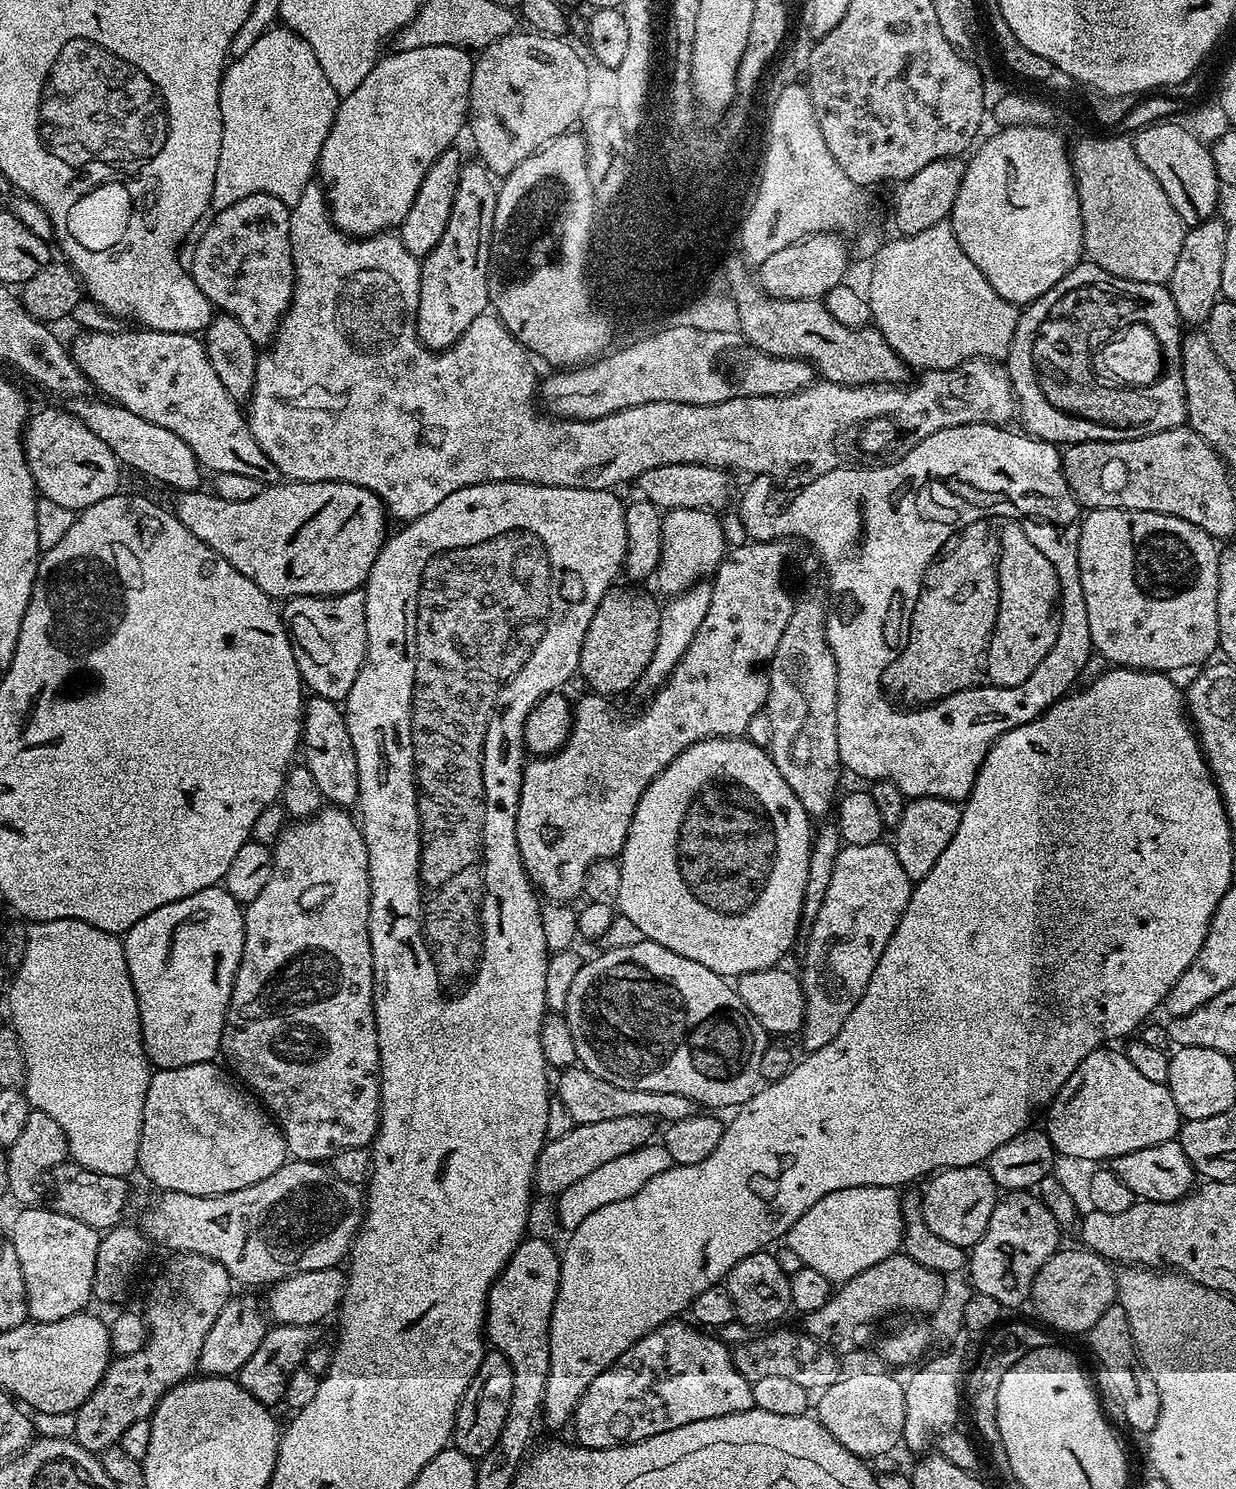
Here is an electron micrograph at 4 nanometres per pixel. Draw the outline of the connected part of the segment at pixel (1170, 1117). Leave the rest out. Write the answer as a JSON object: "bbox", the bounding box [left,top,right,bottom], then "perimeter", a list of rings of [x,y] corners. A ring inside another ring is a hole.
{"bbox":[1046,1046,1182,1162],"perimeter":[[[1105,1046],[1094,1050],[1090,1054],[1086,1054],[1086,1058],[1082,1058],[1078,1070],[1074,1070],[1074,1074],[1070,1074],[1070,1078],[1066,1078],[1062,1090],[1058,1090],[1058,1094],[1053,1098],[1052,1103],[1047,1105],[1048,1125],[1046,1125],[1046,1131],[1053,1148],[1056,1149],[1061,1157],[1069,1156],[1072,1160],[1100,1160],[1096,1162],[1111,1162],[1114,1158],[1118,1158],[1122,1154],[1130,1154],[1130,1150],[1146,1150],[1150,1146],[1158,1146],[1158,1142],[1177,1139],[1182,1117],[1178,1106],[1174,1106],[1174,1098],[1170,1094],[1168,1085],[1150,1082],[1150,1078],[1145,1078],[1143,1074],[1138,1074],[1138,1070],[1134,1070],[1134,1066],[1128,1061],[1128,1057],[1123,1051],[1111,1052],[1110,1049],[1111,1047]]]}

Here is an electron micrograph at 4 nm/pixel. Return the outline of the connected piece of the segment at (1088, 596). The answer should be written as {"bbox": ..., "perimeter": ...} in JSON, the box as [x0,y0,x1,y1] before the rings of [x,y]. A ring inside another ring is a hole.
{"bbox":[1078,508,1220,674],"perimeter":[[[1125,508],[1091,509],[1079,525],[1078,570],[1090,638],[1093,649],[1101,652],[1109,665],[1177,674],[1183,668],[1195,669],[1217,655],[1220,552],[1214,537],[1177,516]]]}

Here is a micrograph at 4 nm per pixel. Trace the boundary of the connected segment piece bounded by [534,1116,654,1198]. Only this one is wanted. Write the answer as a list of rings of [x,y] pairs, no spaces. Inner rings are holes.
[[[631,1116],[630,1118],[613,1118],[604,1122],[593,1122],[590,1125],[577,1124],[570,1134],[562,1134],[562,1138],[548,1140],[544,1149],[536,1159],[536,1175],[534,1188],[537,1193],[556,1198],[568,1186],[574,1185],[578,1179],[593,1173],[598,1166],[619,1158],[622,1154],[636,1152],[653,1139],[651,1116]]]

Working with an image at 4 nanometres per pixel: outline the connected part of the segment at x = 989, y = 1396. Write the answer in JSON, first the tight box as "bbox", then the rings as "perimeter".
{"bbox":[966,1323,1050,1470],"perimeter":[[[1001,1323],[987,1337],[987,1339],[989,1338],[988,1345],[981,1350],[980,1357],[977,1358],[976,1365],[972,1368],[972,1373],[970,1373],[970,1368],[966,1376],[967,1411],[968,1408],[972,1411],[972,1424],[976,1427],[977,1434],[984,1439],[984,1444],[988,1447],[988,1452],[992,1455],[993,1462],[1001,1470],[1007,1469],[1008,1459],[1006,1458],[1006,1450],[1002,1446],[1000,1431],[998,1430],[998,1386],[1001,1378],[1006,1375],[1006,1370],[1010,1370],[1010,1366],[1014,1366],[1022,1357],[1030,1354],[1036,1348],[1049,1347],[1050,1340],[1048,1340],[1047,1336],[1049,1333],[1043,1327],[1040,1328],[1035,1328],[1032,1324]]]}

